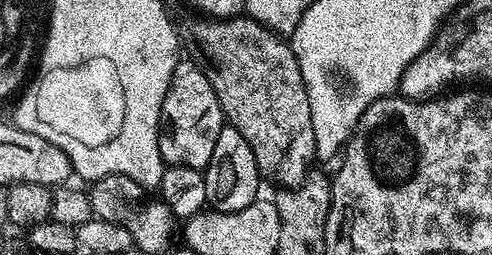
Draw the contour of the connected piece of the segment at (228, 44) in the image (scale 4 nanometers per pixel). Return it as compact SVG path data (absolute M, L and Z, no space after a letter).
M193 16L197 18L189 18L185 23L179 26L179 42L185 50L192 62L203 72L203 76L207 76L207 80L211 80L211 88L215 88L215 92L219 96L219 104L221 110L225 113L226 123L234 126L239 132L239 136L243 136L243 140L247 140L247 144L251 144L251 152L255 152L255 160L257 167L261 170L262 175L274 178L280 185L285 188L292 187L294 184L300 183L306 177L305 162L314 161L315 158L315 134L311 128L311 104L307 100L307 88L303 84L303 72L299 72L299 64L293 55L292 45L284 37L278 36L273 31L268 30L266 26L260 26L254 18L248 16L234 16L231 18L209 18L206 20L201 16Z

